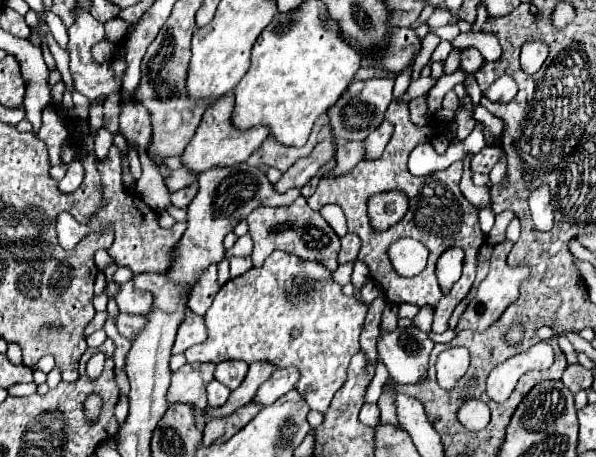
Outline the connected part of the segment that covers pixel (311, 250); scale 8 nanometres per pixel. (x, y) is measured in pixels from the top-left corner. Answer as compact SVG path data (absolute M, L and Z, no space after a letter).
M300 196L290 206L278 206L278 208L260 206L248 214L246 222L250 226L250 236L254 242L254 250L252 250L254 266L260 266L264 262L264 258L268 254L272 254L274 250L284 250L302 260L316 260L316 262L324 264L330 272L334 272L338 268L336 256L340 250L340 238L334 234L334 230L322 218L322 214L314 212L308 206L306 198Z

